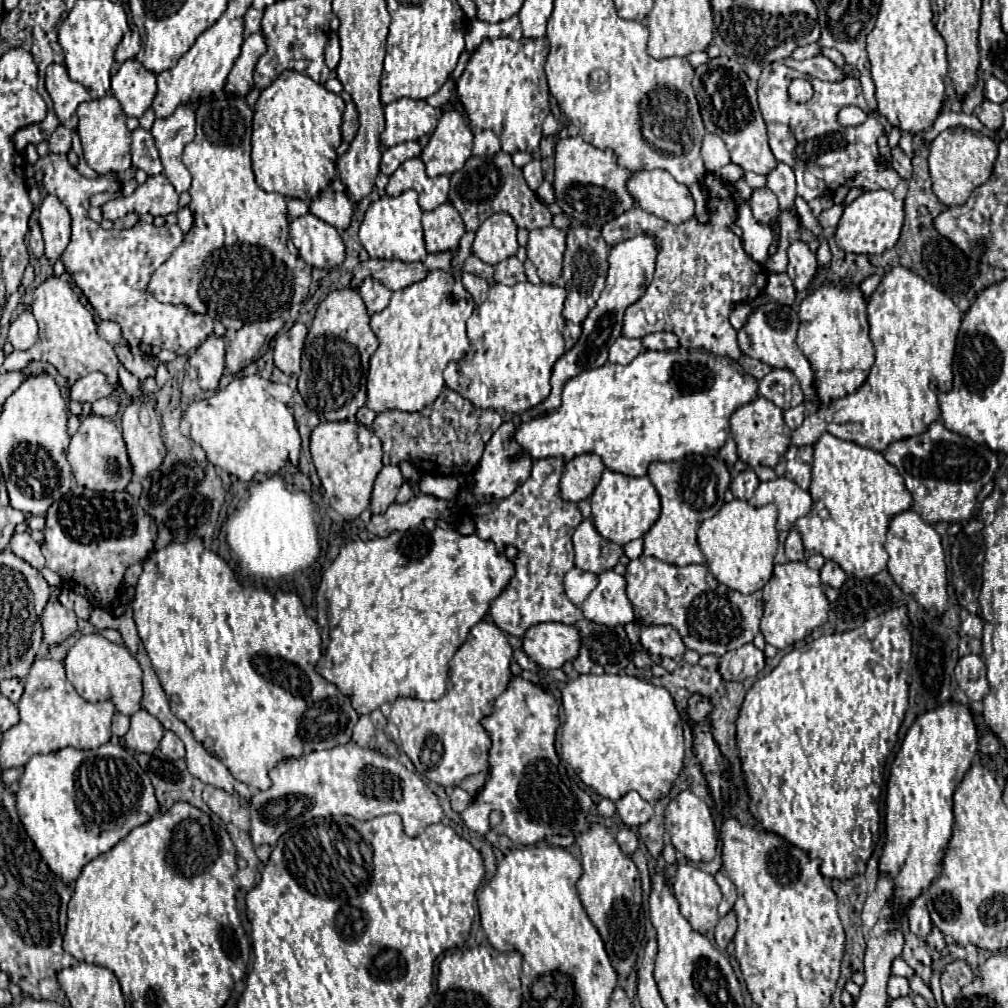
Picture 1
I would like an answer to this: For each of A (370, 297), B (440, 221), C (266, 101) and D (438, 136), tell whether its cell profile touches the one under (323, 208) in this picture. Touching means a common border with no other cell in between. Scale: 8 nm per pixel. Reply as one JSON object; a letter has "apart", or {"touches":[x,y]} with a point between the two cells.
{"A":"apart","B":"apart","C":{"touches":[317,194]},"D":"apart"}

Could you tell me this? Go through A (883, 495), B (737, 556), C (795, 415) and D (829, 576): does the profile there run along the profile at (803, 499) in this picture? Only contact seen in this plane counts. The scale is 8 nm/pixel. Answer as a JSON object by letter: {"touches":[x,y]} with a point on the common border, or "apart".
{"A":{"touches":[810,509]},"B":{"touches":[776,510]},"C":"apart","D":"apart"}

